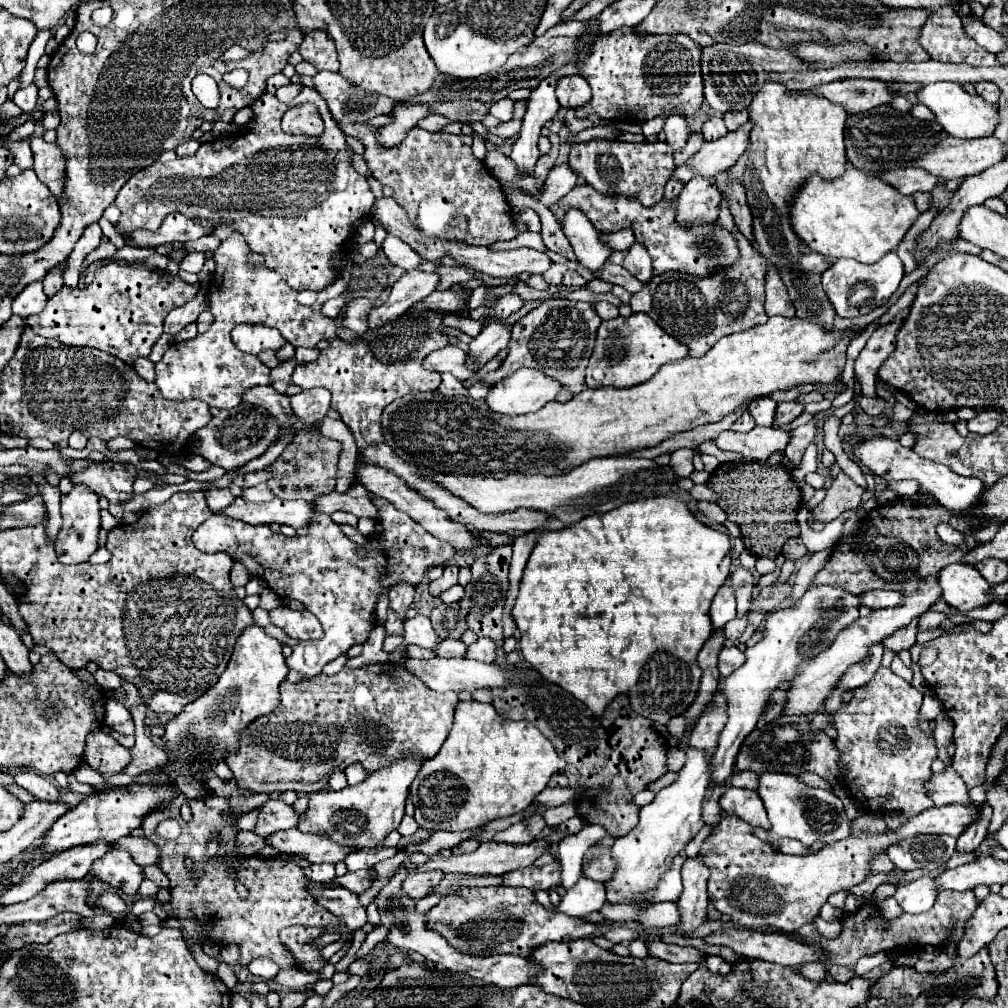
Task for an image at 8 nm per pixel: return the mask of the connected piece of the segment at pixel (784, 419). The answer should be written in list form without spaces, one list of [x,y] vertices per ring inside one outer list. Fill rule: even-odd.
[[[780,402],[776,408],[776,416],[774,416],[772,426],[786,426],[794,418],[798,418],[802,412],[804,412],[804,406],[800,402]]]

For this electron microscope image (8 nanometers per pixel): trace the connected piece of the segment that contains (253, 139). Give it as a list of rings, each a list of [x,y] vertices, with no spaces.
[[[270,92],[262,94],[258,102],[252,104],[254,128],[238,138],[218,138],[206,142],[198,148],[194,156],[176,158],[168,164],[154,162],[152,166],[136,172],[126,186],[118,192],[114,200],[122,210],[118,226],[122,232],[132,232],[136,228],[156,230],[172,208],[164,202],[222,202],[222,218],[232,218],[232,226],[246,238],[252,252],[264,254],[264,264],[276,270],[290,288],[294,290],[322,290],[332,284],[340,270],[336,270],[332,256],[346,250],[346,240],[352,232],[370,216],[370,206],[374,204],[374,194],[368,180],[352,168],[352,148],[346,142],[346,134],[338,128],[328,108],[322,110],[324,132],[316,138],[312,136],[290,136],[280,128],[282,114],[290,104],[278,102]]]

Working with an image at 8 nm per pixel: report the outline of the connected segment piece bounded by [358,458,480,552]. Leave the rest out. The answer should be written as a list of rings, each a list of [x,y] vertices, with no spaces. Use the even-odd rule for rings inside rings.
[[[358,458],[358,462],[360,462],[360,468],[358,468],[358,482],[360,482],[362,486],[366,486],[368,492],[386,498],[390,504],[394,504],[396,510],[406,512],[406,514],[408,514],[414,522],[418,522],[426,532],[434,534],[436,538],[440,538],[440,540],[444,540],[444,542],[450,542],[450,544],[454,546],[456,552],[474,550],[474,548],[480,544],[478,538],[474,538],[474,534],[472,534],[466,526],[462,526],[462,524],[458,524],[458,522],[452,522],[450,516],[446,514],[446,510],[434,506],[426,496],[416,494],[416,490],[410,490],[410,486],[406,486],[406,482],[402,482],[396,474],[390,474],[390,470],[382,470],[380,466],[370,466],[370,464],[364,462],[362,458]]]

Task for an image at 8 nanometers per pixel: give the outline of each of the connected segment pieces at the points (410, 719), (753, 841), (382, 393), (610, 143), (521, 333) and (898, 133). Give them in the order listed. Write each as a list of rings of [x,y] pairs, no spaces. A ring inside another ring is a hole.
[[[372,664],[364,668],[342,668],[334,676],[318,674],[318,678],[304,680],[298,684],[282,682],[282,702],[278,708],[254,720],[240,736],[240,750],[226,758],[226,764],[236,776],[236,784],[250,792],[286,792],[310,794],[328,788],[328,780],[334,772],[346,770],[346,766],[358,762],[372,774],[382,766],[390,766],[406,752],[418,754],[420,760],[430,760],[438,754],[448,732],[452,728],[452,716],[458,702],[456,692],[434,692],[422,684],[400,664]]]
[[[950,804],[950,806],[932,806],[922,814],[910,818],[906,826],[886,834],[864,832],[860,838],[846,838],[832,846],[824,846],[816,854],[808,856],[786,856],[776,852],[768,842],[758,840],[752,834],[752,826],[742,822],[736,816],[722,818],[714,834],[710,834],[702,850],[714,852],[704,854],[704,862],[710,868],[708,880],[708,896],[714,908],[720,914],[728,914],[736,926],[742,928],[766,928],[780,932],[796,932],[806,922],[812,922],[820,908],[826,904],[828,896],[838,890],[848,890],[854,884],[868,878],[870,860],[878,852],[886,852],[886,848],[902,838],[918,836],[918,834],[948,834],[958,838],[970,822],[974,822],[974,810],[978,804]]]
[[[356,298],[348,304],[346,318],[342,318],[342,326],[352,328],[362,342],[344,344],[342,340],[330,342],[328,348],[320,350],[314,362],[298,364],[292,382],[300,388],[324,386],[332,394],[332,408],[340,412],[342,422],[354,434],[356,446],[366,448],[384,442],[382,434],[382,410],[396,398],[404,394],[416,392],[434,392],[440,386],[440,374],[428,372],[422,366],[422,360],[438,350],[448,346],[448,336],[440,332],[444,328],[440,312],[426,312],[426,318],[418,314],[404,314],[398,320],[370,330],[366,316],[372,304],[364,298]]]
[[[590,140],[572,146],[570,166],[586,184],[594,186],[602,194],[626,194],[638,198],[644,206],[652,206],[662,200],[664,186],[674,172],[674,150],[668,142],[622,142],[622,140]]]
[[[548,300],[540,304],[538,308],[530,310],[524,318],[520,318],[512,326],[512,336],[510,336],[510,352],[502,366],[494,372],[488,372],[480,382],[494,386],[502,378],[514,374],[520,366],[542,370],[546,376],[558,380],[562,388],[572,392],[572,396],[580,394],[586,384],[584,384],[584,370],[588,364],[588,358],[594,350],[594,340],[596,340],[596,330],[600,326],[600,316],[596,314],[592,304],[586,302],[570,302],[570,300]]]
[[[878,106],[874,110],[848,116],[846,120],[846,158],[848,162],[868,174],[884,174],[890,170],[900,170],[906,166],[922,168],[928,174],[942,176],[946,180],[972,176],[984,172],[986,168],[1004,160],[1004,144],[994,138],[974,138],[962,140],[946,134],[938,122],[924,122],[910,114],[898,112],[892,106]]]

